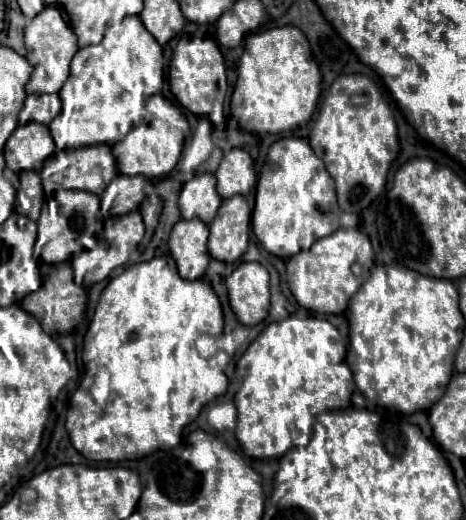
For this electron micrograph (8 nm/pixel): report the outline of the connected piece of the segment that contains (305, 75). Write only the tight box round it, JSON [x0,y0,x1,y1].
[231,26,322,134]

